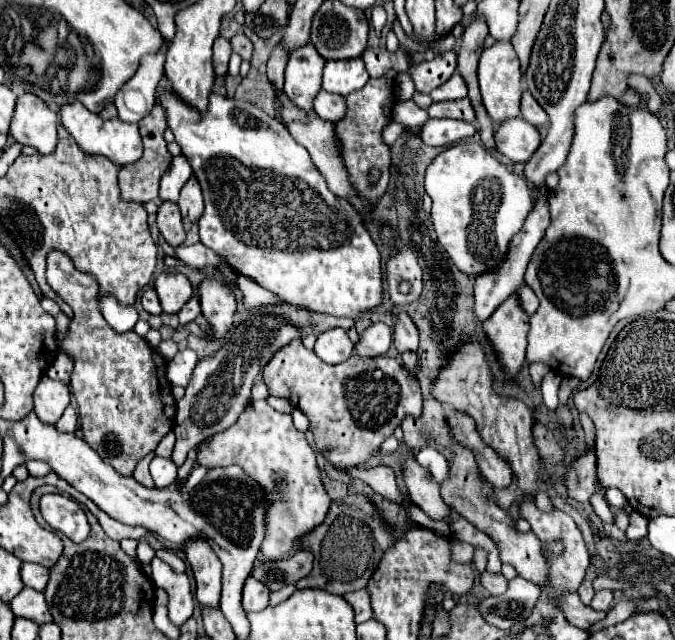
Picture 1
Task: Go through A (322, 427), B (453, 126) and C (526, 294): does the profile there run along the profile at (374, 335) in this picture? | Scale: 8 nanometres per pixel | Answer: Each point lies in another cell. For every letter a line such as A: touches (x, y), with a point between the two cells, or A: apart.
A: touches (366, 357)
B: apart
C: apart

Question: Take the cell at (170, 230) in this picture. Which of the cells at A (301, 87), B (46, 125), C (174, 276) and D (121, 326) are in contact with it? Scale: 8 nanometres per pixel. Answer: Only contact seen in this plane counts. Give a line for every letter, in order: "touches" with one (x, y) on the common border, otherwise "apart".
A: apart
B: apart
C: apart
D: apart

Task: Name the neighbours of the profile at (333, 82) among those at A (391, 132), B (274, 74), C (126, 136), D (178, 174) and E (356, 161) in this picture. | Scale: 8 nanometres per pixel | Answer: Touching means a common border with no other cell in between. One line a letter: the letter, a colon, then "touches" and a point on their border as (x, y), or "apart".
A: apart
B: apart
C: apart
D: apart
E: touches (359, 88)

